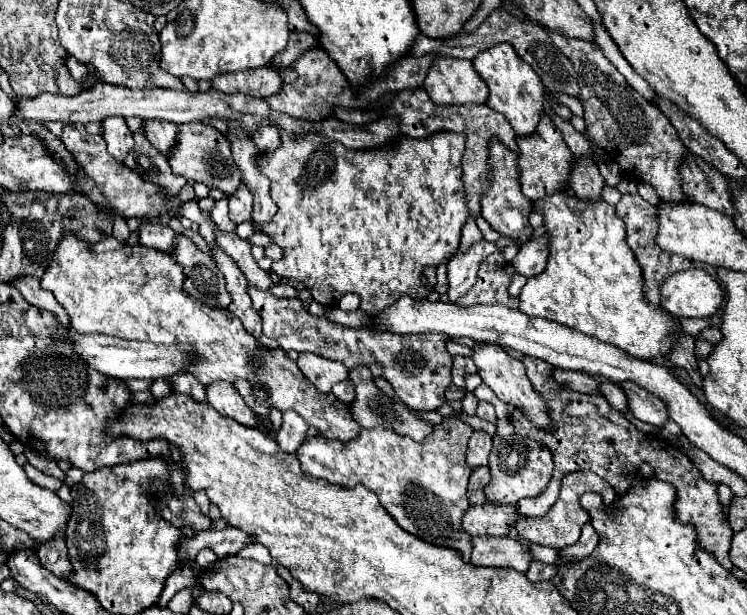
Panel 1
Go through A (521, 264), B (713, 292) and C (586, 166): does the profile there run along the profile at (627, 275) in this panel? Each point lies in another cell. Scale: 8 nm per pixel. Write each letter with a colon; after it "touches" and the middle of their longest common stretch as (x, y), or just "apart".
A: touches (547, 257)
B: touches (672, 314)
C: touches (586, 200)

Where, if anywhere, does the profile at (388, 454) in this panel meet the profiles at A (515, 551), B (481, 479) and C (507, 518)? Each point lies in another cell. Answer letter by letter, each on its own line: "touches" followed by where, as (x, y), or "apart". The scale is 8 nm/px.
A: touches (472, 549)
B: touches (467, 488)
C: touches (461, 523)

